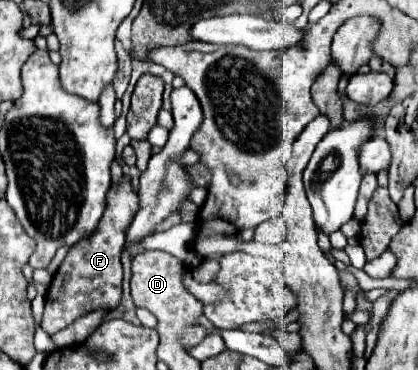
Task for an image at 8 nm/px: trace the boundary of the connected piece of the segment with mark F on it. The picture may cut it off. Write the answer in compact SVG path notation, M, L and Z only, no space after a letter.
M123 174L121 180L115 186L111 186L111 190L107 192L107 208L99 222L97 232L91 236L91 240L83 244L79 242L67 252L61 268L51 280L51 286L45 296L45 312L41 322L41 328L49 336L67 328L73 320L77 320L79 316L91 310L97 308L113 310L119 304L121 280L123 280L121 252L125 248L127 224L131 224L131 216L135 216L135 208L139 208L139 198L131 188L131 178Z

